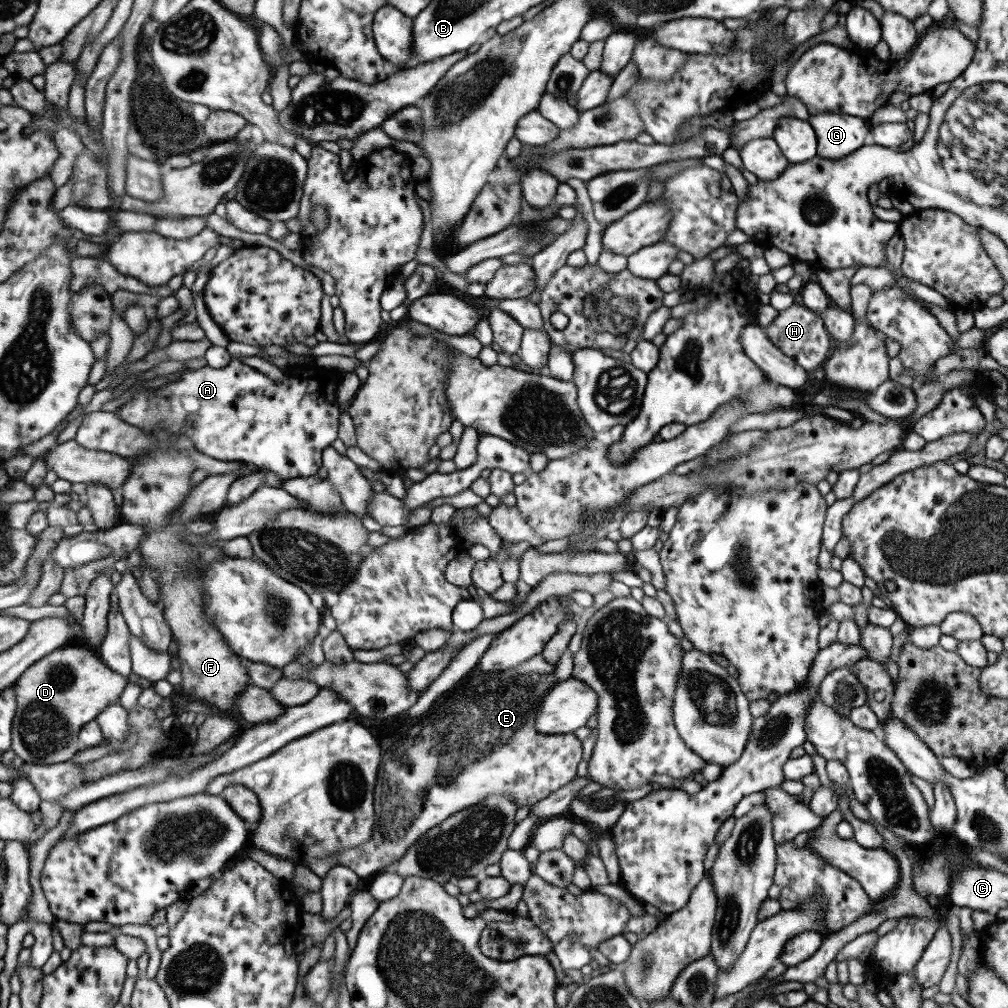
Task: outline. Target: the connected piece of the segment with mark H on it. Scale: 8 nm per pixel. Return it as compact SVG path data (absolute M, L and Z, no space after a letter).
M797 299L785 310L779 311L764 330L773 344L805 371L814 370L821 362L825 362L834 346L822 318L801 305Z

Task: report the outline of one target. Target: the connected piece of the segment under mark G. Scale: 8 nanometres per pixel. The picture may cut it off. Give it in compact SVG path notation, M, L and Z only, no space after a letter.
M839 112L811 115L806 121L816 136L816 155L839 160L864 145L869 122Z

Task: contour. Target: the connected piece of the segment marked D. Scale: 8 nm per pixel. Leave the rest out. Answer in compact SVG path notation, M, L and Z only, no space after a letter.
M81 643L54 650L49 657L43 657L27 669L17 682L18 713L14 718L12 748L29 764L49 766L72 760L81 749L87 747L80 743L79 734L83 727L117 702L127 684L129 680L126 676L111 670L99 655Z

